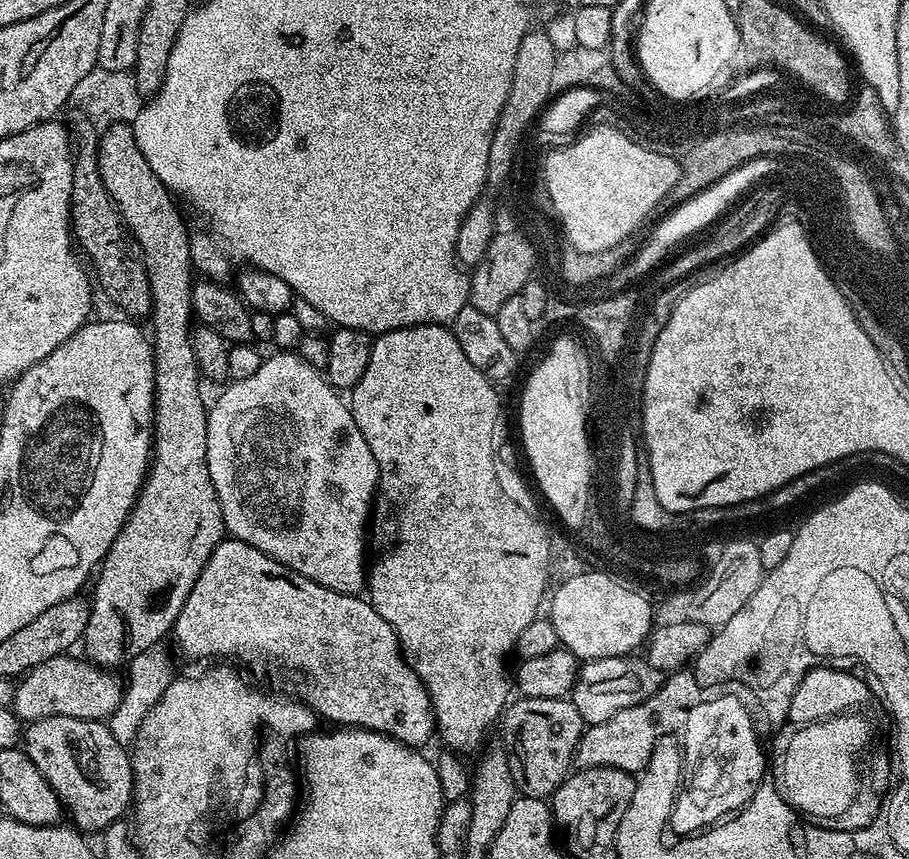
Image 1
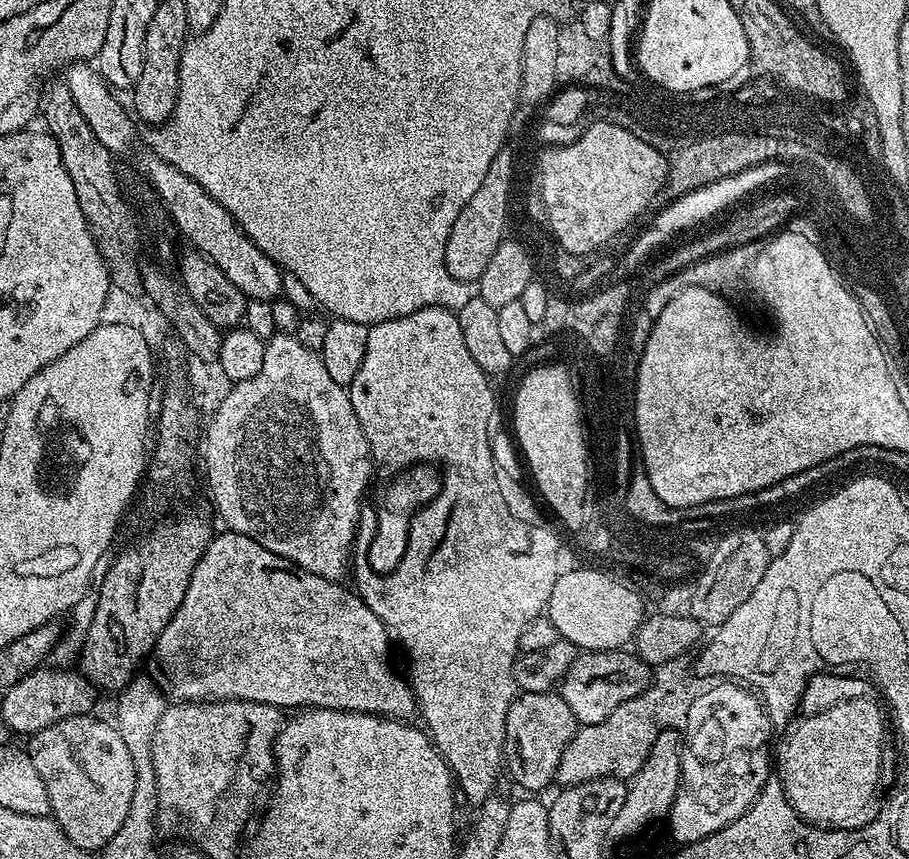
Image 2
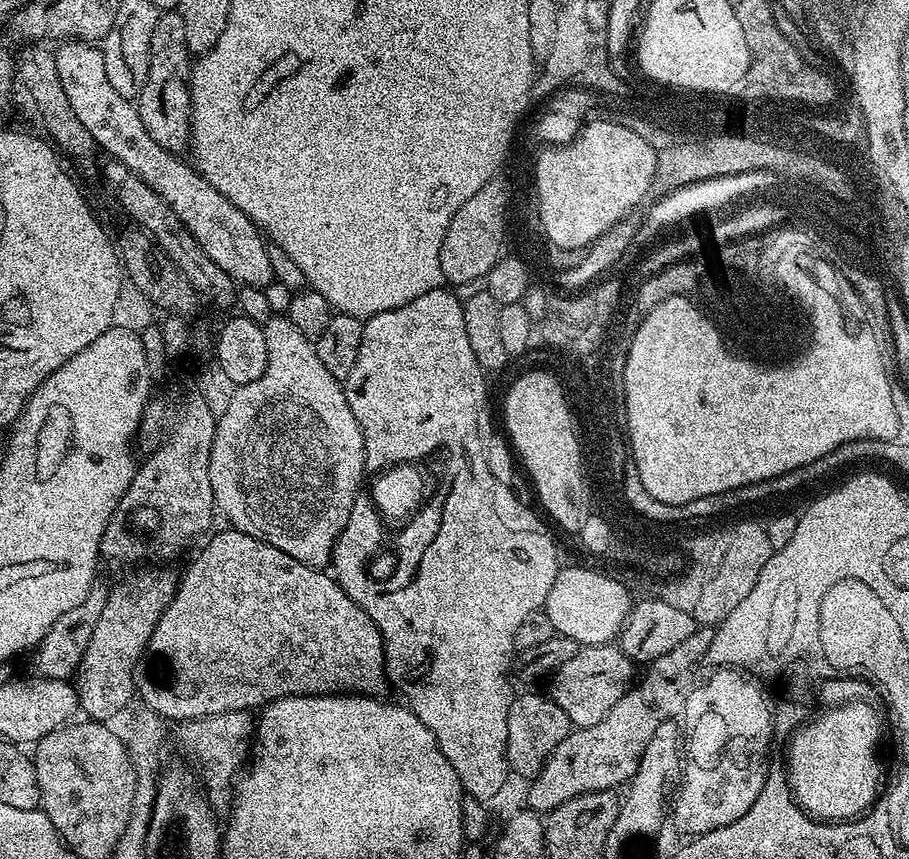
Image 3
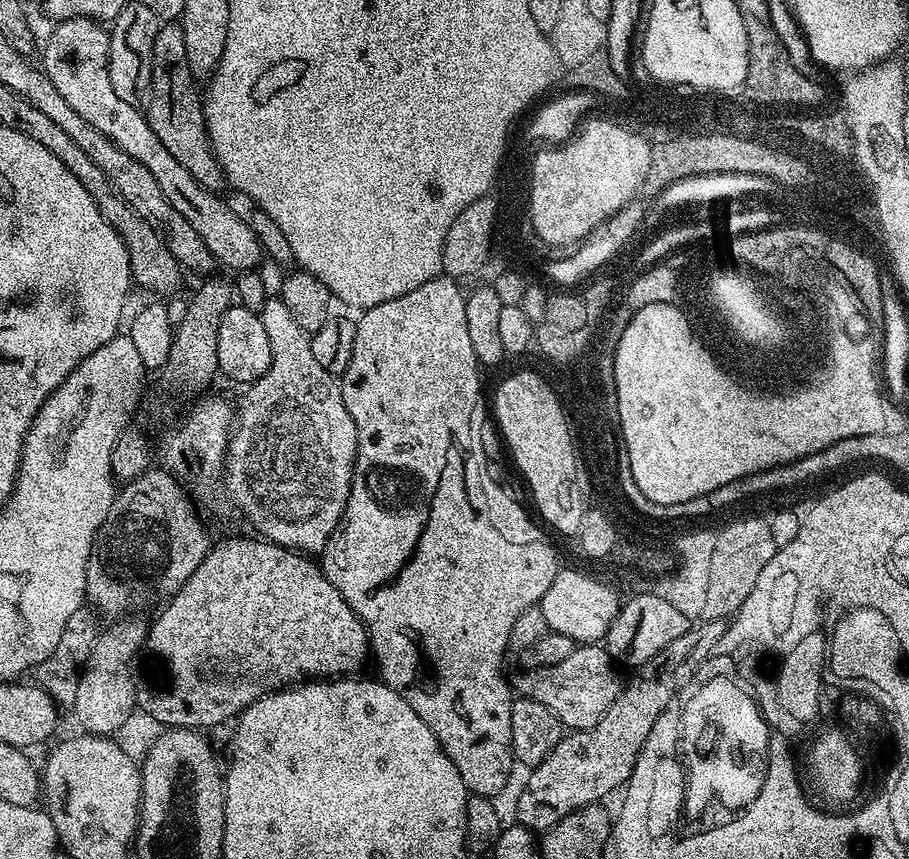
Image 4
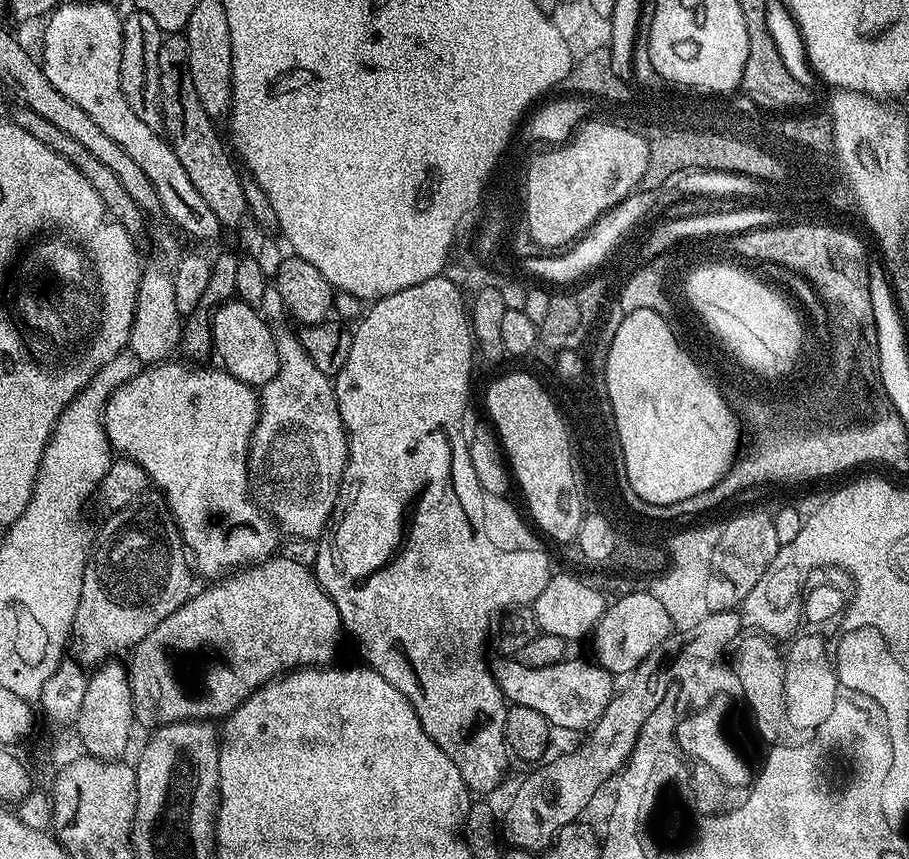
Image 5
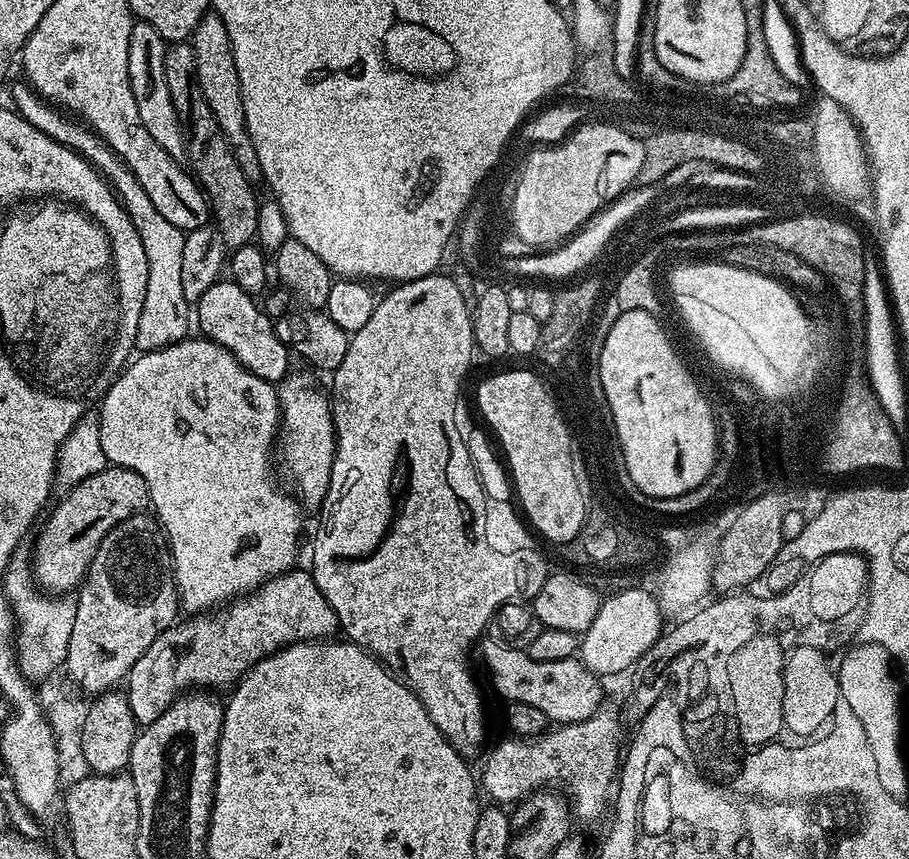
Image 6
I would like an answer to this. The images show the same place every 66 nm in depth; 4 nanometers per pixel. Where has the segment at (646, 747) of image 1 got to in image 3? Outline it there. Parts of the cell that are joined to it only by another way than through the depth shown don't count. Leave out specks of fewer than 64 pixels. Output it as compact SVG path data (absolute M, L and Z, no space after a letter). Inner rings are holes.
M682 642L674 646L670 654L652 661L643 669L642 675L633 683L610 710L602 722L585 728L573 727L564 741L554 747L539 773L531 777L528 788L527 807L537 814L552 812L562 802L578 798L587 792L606 792L627 785L646 754L650 737L658 731L657 725L671 718L684 700L684 676L688 676L688 666L681 655L687 653L688 644Z

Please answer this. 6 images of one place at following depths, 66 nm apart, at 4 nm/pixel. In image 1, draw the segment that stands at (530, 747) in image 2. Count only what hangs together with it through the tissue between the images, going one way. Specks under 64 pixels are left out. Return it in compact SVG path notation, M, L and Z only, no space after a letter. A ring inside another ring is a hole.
M521 697L507 705L502 716L502 747L510 762L510 772L514 777L517 791L528 797L547 799L560 788L561 782L571 773L578 742L585 730L585 722L578 708L574 706L571 699L546 699Z

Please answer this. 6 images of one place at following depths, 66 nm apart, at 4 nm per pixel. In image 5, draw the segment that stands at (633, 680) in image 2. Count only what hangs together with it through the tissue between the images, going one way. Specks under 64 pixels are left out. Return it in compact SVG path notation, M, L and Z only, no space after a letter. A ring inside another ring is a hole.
M500 658L494 664L494 675L509 705L517 704L538 710L553 729L565 728L568 732L583 733L591 729L598 722L598 718L602 718L614 695L613 673L591 659L588 660L569 658L554 666L531 668L518 658Z

